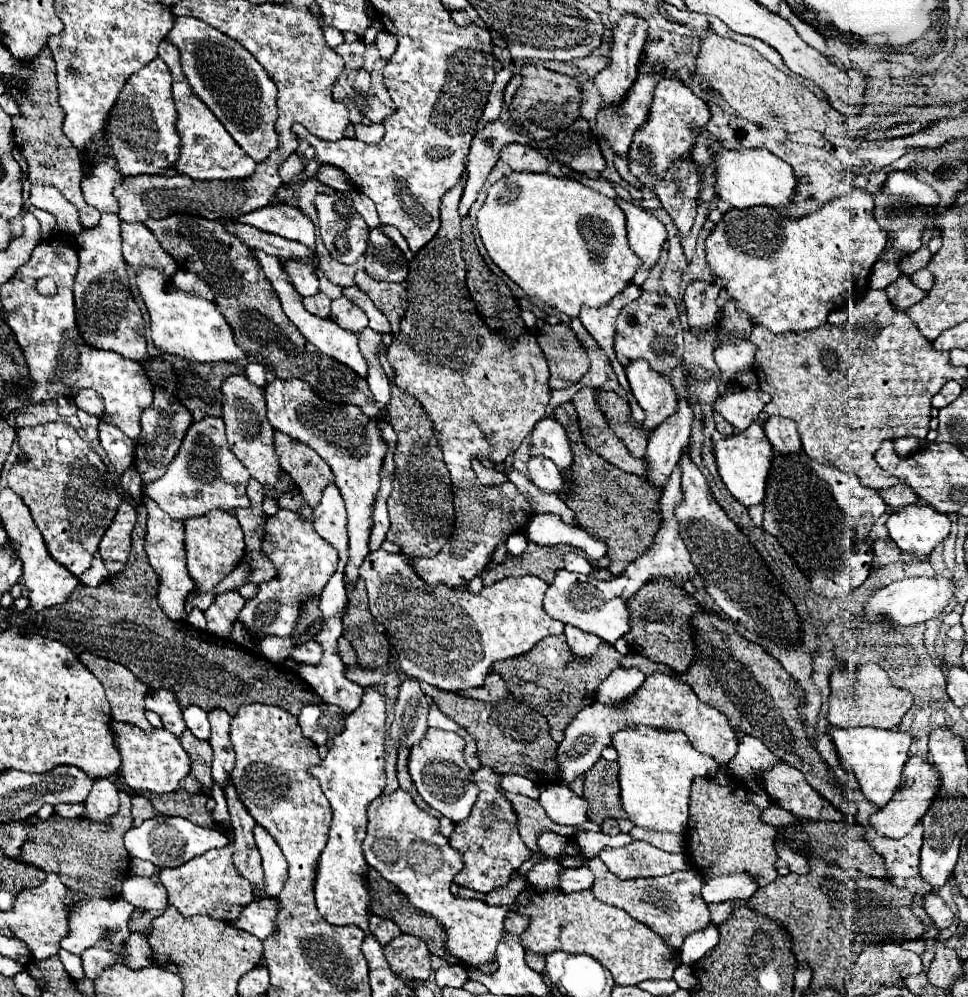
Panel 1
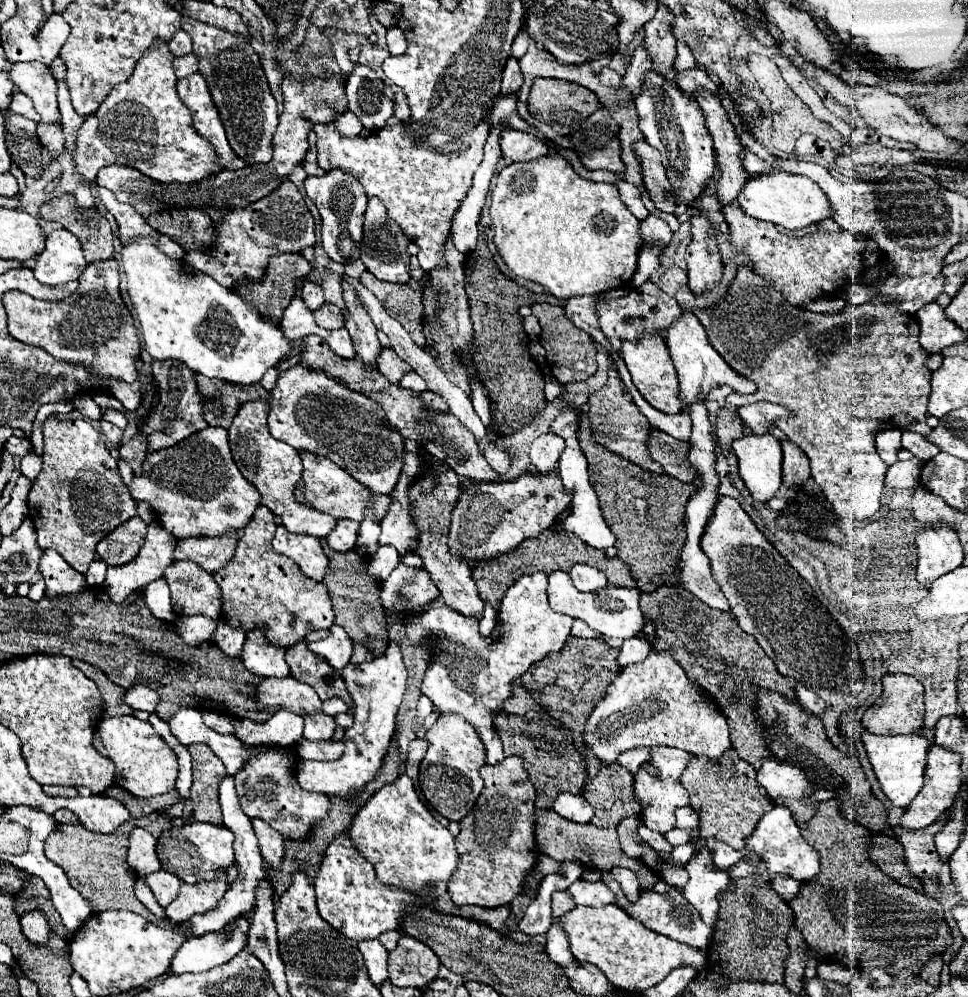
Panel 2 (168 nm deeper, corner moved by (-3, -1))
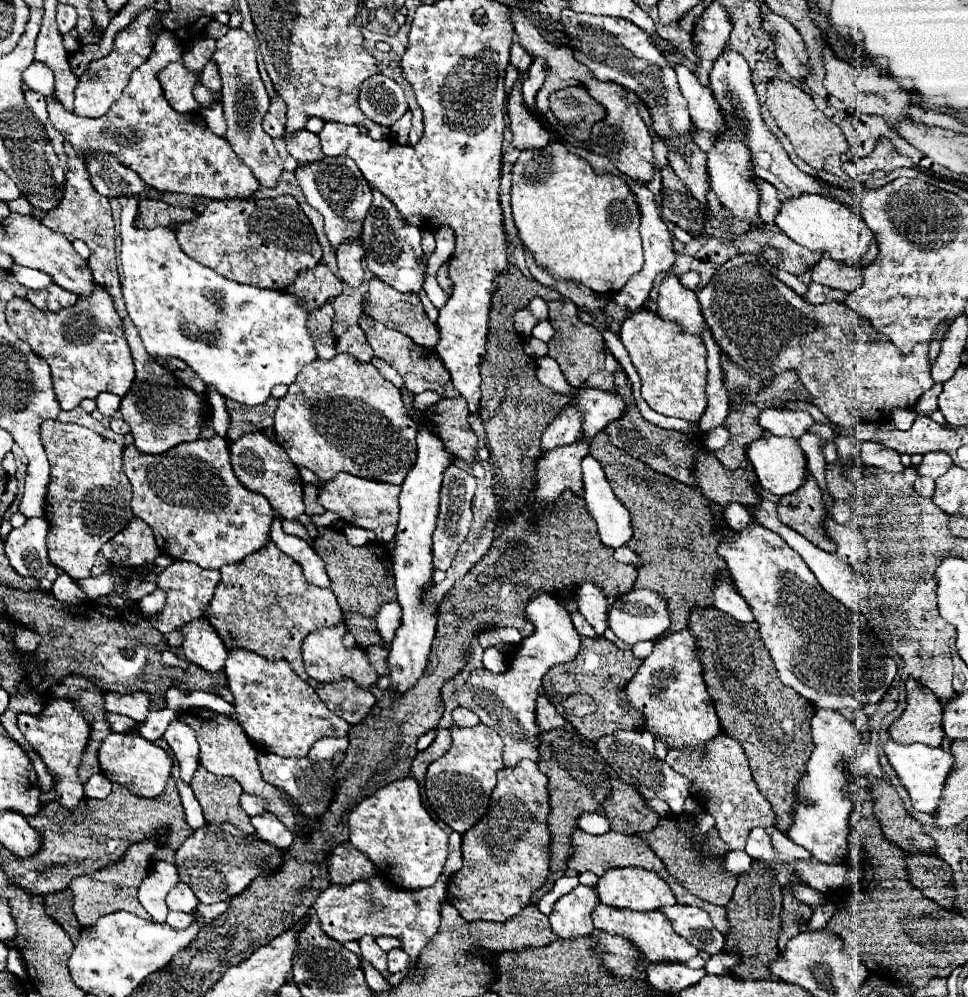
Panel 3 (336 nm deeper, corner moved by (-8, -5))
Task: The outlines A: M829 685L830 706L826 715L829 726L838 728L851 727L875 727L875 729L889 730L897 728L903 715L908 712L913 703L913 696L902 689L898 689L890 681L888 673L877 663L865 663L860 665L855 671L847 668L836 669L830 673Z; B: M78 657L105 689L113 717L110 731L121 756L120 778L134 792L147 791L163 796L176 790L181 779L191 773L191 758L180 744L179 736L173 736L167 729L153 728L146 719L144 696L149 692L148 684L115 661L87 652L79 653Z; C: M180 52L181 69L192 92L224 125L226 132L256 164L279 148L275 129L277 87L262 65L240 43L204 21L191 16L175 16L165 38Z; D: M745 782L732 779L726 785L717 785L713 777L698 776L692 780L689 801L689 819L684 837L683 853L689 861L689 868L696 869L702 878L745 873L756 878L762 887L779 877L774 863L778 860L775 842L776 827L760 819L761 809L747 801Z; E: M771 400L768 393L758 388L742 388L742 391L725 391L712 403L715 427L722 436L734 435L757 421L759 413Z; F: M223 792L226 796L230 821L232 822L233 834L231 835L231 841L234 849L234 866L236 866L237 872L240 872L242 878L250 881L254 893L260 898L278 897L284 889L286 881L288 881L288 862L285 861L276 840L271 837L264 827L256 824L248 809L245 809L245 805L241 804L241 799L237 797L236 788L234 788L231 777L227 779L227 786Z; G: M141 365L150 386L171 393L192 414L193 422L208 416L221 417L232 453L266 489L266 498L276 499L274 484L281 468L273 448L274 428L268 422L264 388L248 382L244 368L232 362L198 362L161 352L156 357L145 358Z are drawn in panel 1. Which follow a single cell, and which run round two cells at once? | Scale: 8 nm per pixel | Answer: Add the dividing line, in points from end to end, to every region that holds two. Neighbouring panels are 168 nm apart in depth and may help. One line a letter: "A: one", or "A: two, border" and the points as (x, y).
A: one
B: two, border (113, 720), (135, 724), (145, 732), (150, 732), (153, 728)
C: one
D: one
E: two, border (715, 412), (720, 414), (736, 430)
F: two, border (256, 824), (253, 827), (252, 834), (255, 847), (260, 855), (265, 897)
G: two, border (243, 374), (233, 373), (221, 384), (221, 416)

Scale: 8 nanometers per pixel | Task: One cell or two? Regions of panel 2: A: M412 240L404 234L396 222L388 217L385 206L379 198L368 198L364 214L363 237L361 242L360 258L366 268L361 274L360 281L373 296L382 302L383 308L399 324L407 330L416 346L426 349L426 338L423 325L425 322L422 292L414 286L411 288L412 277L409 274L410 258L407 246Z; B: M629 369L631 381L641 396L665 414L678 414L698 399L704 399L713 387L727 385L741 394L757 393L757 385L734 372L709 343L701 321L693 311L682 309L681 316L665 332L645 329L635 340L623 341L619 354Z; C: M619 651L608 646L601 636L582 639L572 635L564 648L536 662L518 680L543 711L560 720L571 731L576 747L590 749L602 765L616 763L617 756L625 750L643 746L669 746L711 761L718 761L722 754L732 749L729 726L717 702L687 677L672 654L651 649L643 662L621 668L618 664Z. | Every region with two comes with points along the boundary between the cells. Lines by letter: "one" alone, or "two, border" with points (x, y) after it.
A: two, border (366, 271), (384, 281), (410, 284)
B: two, border (664, 333), (665, 343), (676, 369), (679, 399), (686, 407)
C: two, border (621, 668), (614, 680), (606, 688), (604, 696), (586, 719), (583, 741), (587, 747)

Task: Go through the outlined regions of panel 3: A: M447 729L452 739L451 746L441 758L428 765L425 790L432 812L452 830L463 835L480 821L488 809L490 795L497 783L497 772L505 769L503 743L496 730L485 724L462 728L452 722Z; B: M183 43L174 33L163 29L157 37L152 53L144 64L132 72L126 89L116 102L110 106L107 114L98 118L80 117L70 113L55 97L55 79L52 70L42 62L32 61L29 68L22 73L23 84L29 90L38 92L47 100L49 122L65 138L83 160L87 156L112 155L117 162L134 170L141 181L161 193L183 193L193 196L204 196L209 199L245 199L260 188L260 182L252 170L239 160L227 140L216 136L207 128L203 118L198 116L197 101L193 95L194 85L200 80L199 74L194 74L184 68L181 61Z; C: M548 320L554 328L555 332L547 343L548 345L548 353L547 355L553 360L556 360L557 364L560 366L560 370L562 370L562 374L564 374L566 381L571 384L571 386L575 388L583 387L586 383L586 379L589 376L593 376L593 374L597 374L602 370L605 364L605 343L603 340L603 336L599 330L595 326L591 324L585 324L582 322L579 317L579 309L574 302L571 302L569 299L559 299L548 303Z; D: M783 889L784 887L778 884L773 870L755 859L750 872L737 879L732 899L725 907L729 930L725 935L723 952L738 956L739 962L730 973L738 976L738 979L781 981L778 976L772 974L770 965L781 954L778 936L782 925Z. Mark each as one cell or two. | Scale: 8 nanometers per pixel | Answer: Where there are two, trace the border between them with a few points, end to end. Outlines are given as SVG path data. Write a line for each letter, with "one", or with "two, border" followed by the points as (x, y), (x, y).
A: one
B: two, border (180, 61), (169, 63), (157, 78), (163, 96), (176, 110), (195, 113)
C: one
D: one

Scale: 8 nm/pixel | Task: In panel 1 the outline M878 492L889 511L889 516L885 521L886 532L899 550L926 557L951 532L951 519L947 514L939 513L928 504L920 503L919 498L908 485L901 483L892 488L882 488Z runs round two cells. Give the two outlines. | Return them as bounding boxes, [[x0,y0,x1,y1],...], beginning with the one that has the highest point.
[[878,483,920,512],[886,503,951,556]]

